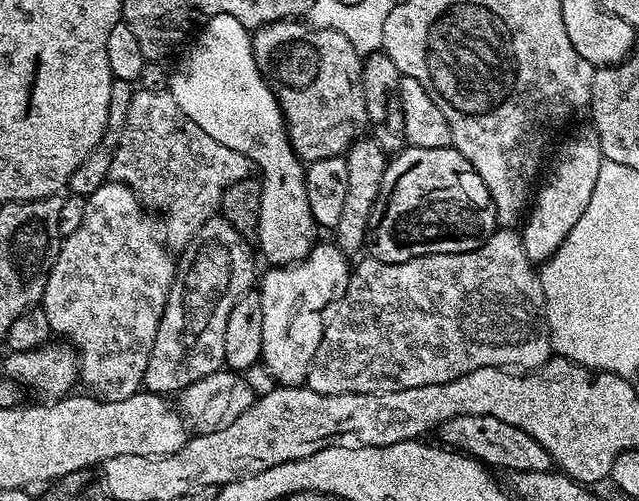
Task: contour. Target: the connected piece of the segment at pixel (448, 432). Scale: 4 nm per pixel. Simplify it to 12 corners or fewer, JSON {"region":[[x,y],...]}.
{"region":[[484,413],[448,417],[437,442],[492,469],[548,471],[524,429]]}

